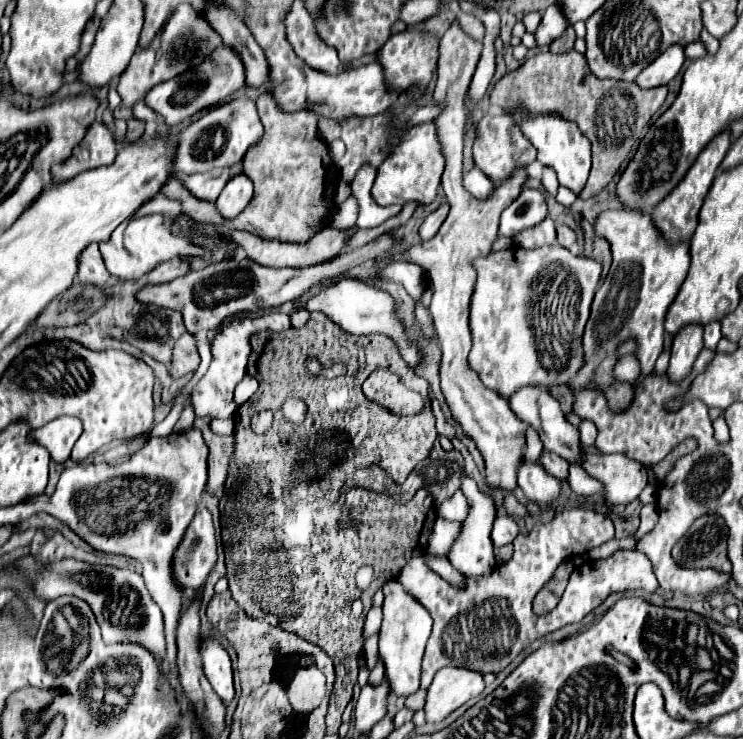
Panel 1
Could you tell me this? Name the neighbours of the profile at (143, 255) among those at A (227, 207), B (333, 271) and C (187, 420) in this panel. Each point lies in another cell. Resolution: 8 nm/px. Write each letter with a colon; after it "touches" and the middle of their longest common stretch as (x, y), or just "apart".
A: apart
B: touches (161, 263)
C: apart

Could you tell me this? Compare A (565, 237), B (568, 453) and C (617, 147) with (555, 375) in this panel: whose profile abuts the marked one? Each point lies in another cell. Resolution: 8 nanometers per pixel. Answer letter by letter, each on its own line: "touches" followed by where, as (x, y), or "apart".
A: touches (562, 246)
B: touches (527, 385)
C: apart

